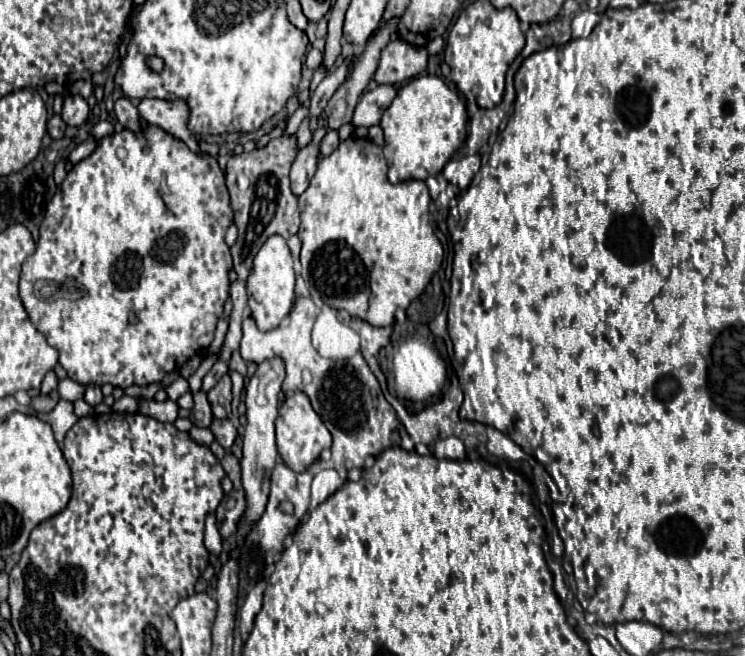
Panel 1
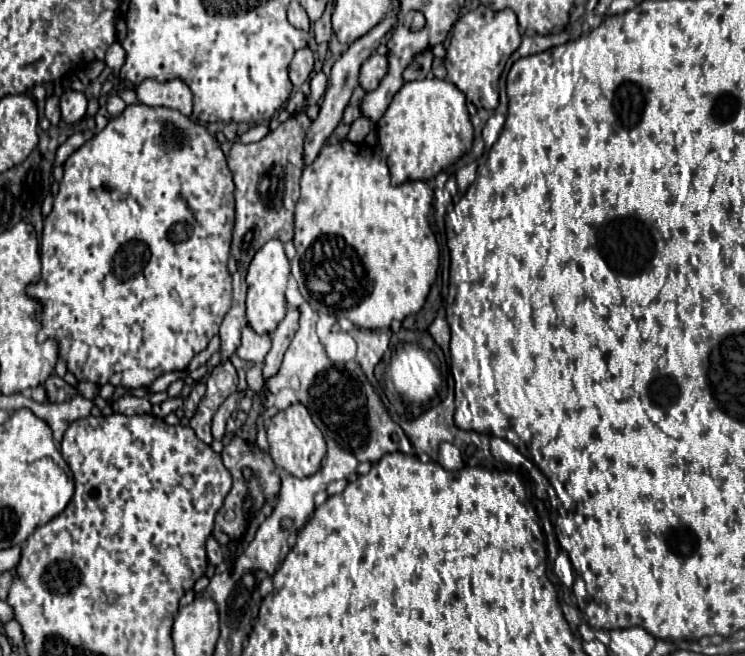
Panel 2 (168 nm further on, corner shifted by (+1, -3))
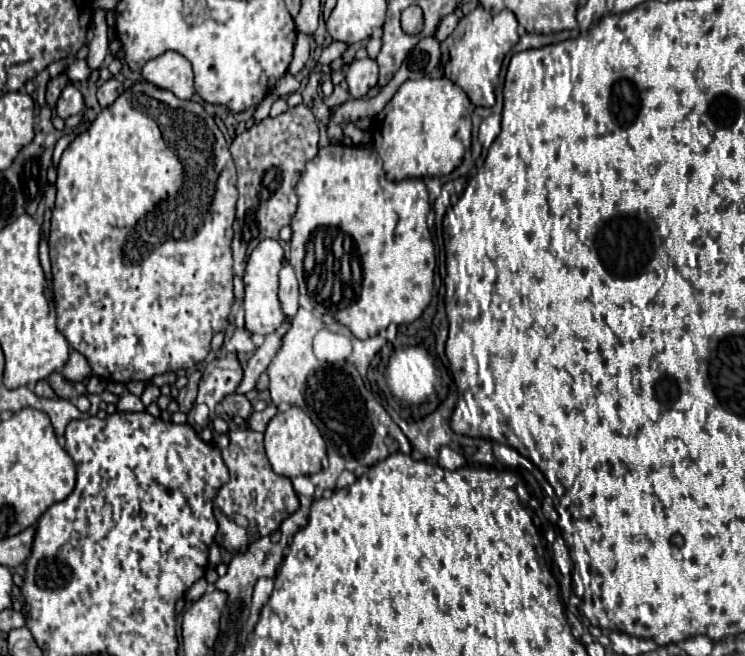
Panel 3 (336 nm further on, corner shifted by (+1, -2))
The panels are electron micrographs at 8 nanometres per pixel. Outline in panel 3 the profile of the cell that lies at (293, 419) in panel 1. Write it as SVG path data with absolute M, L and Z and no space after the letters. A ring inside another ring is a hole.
M290 407L284 413L278 413L272 417L264 431L264 447L266 457L272 465L272 469L278 475L284 475L288 479L298 475L312 475L322 469L322 459L326 457L326 443L318 431L318 427L312 423L312 419L298 407Z

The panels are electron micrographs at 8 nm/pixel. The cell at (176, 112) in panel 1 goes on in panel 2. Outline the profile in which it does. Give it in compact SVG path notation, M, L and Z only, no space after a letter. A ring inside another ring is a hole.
M146 80L136 88L136 94L138 102L150 108L164 106L174 108L184 116L192 114L192 92L182 80L170 80L164 84L156 80Z

